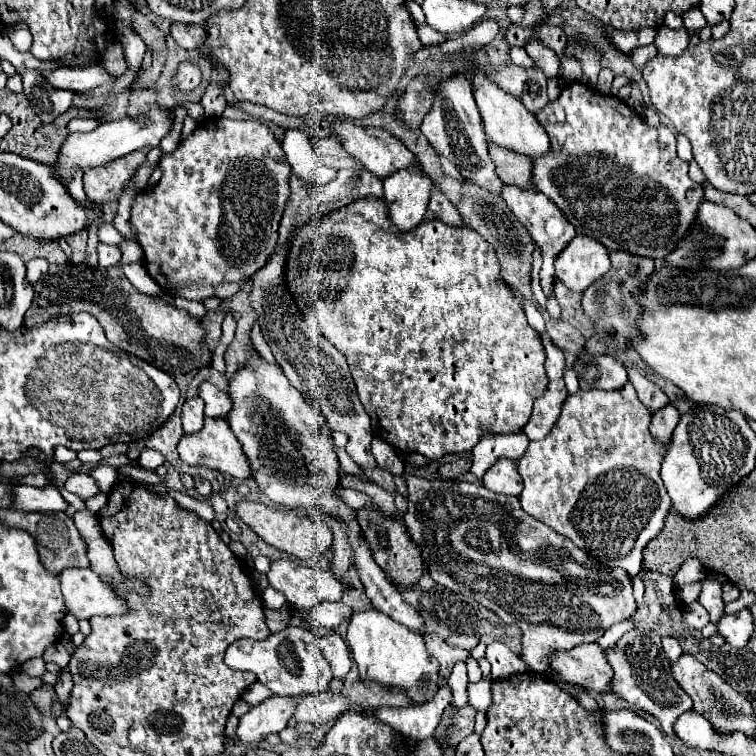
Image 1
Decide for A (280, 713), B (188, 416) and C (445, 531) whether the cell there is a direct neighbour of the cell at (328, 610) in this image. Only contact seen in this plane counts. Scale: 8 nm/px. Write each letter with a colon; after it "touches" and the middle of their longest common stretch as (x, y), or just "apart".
A: apart
B: apart
C: apart

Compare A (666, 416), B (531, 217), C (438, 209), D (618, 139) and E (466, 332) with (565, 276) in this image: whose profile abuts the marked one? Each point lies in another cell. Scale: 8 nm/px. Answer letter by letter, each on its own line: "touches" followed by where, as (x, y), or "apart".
A: apart
B: touches (558, 254)
C: apart
D: touches (595, 240)
E: apart

